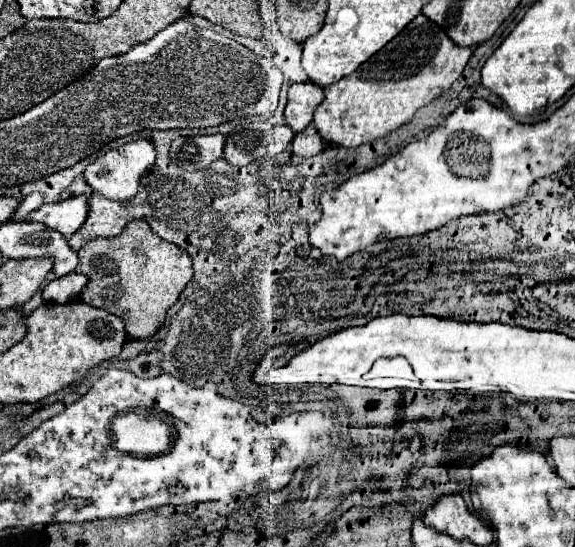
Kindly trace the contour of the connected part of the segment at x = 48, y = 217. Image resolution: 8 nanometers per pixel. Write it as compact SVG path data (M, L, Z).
M69 197L65 201L41 205L37 211L27 215L27 221L39 221L47 227L63 233L65 237L73 235L87 215L87 203L81 197Z

